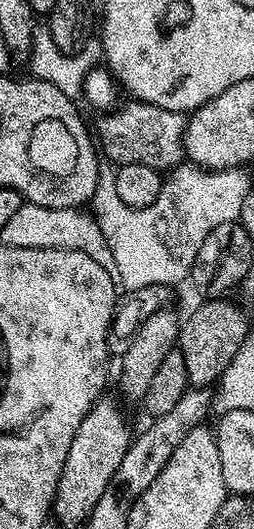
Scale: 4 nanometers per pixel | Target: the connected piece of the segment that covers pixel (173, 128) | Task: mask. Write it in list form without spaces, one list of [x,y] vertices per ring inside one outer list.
[[[129,101],[124,110],[105,113],[98,126],[98,144],[103,157],[115,167],[126,164],[145,164],[161,172],[175,169],[184,158],[184,134],[187,117],[172,109]]]

